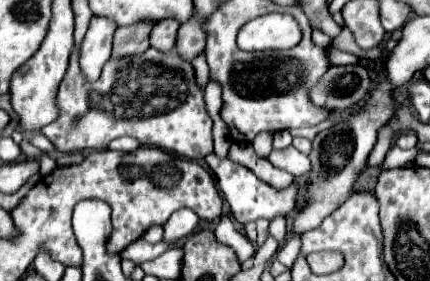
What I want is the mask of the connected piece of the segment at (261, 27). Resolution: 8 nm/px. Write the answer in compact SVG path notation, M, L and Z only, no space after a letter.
M261 16L239 30L237 44L241 50L281 50L293 48L295 40L291 40L285 16Z

